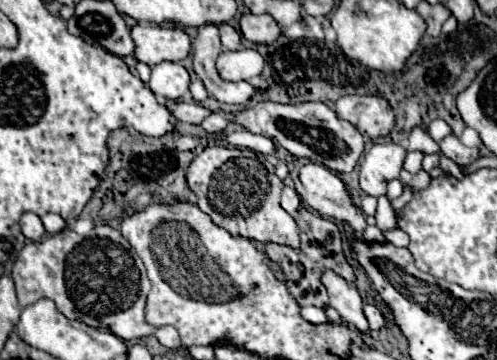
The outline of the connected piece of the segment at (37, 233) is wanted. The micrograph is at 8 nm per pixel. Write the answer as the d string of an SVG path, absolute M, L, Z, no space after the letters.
M26 212L26 214L20 218L20 226L22 226L22 234L24 234L26 238L34 240L34 242L36 242L36 240L42 240L42 236L46 234L42 220L40 220L36 214L32 214L32 212Z

